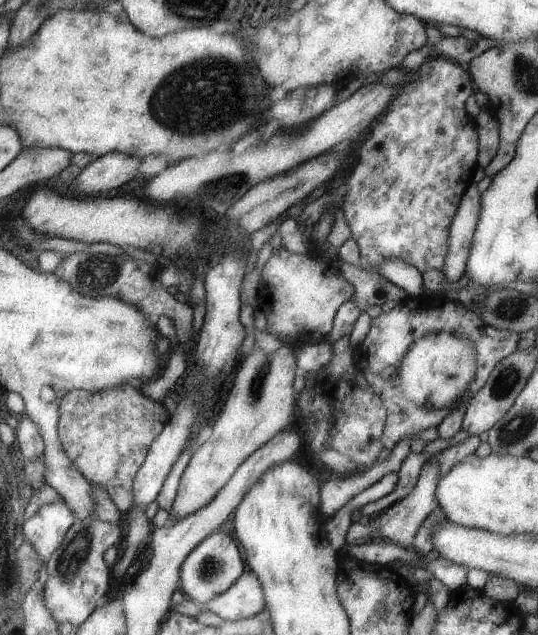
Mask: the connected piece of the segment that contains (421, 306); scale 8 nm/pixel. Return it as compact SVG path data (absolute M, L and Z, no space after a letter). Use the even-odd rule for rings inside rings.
M423 292L419 297L407 297L405 301L395 304L388 312L381 312L377 317L371 318L370 328L364 340L352 349L352 359L356 371L363 374L371 390L381 398L385 406L386 419L380 439L383 449L393 449L401 438L408 436L415 438L427 427L437 427L451 408L455 407L453 404L439 409L429 406L417 407L403 395L400 388L397 368L407 347L418 337L433 330L461 332L473 342L476 351L476 370L471 387L475 387L475 391L478 391L477 389L486 382L489 371L498 361L518 349L517 332L509 331L509 329L499 330L485 325L475 313L469 313L461 303L455 303L455 300L429 292Z

